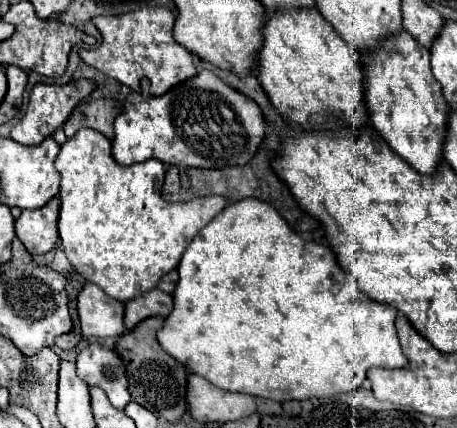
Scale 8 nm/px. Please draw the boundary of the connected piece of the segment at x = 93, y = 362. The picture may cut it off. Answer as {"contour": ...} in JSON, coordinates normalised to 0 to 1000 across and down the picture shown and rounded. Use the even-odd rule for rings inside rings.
{"contour":[[[197,801],[171,825],[166,857],[171,881],[193,900],[228,909],[254,956],[271,956],[289,937],[276,886],[276,848],[254,815],[236,815],[219,801]]]}

